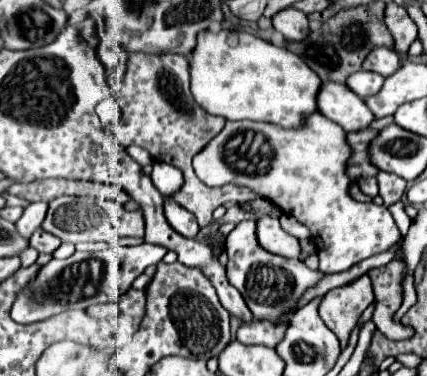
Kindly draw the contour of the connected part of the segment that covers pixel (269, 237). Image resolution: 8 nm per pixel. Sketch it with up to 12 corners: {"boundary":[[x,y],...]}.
{"boundary":[[277,218],[257,220],[257,242],[271,254],[299,258],[299,240]]}

